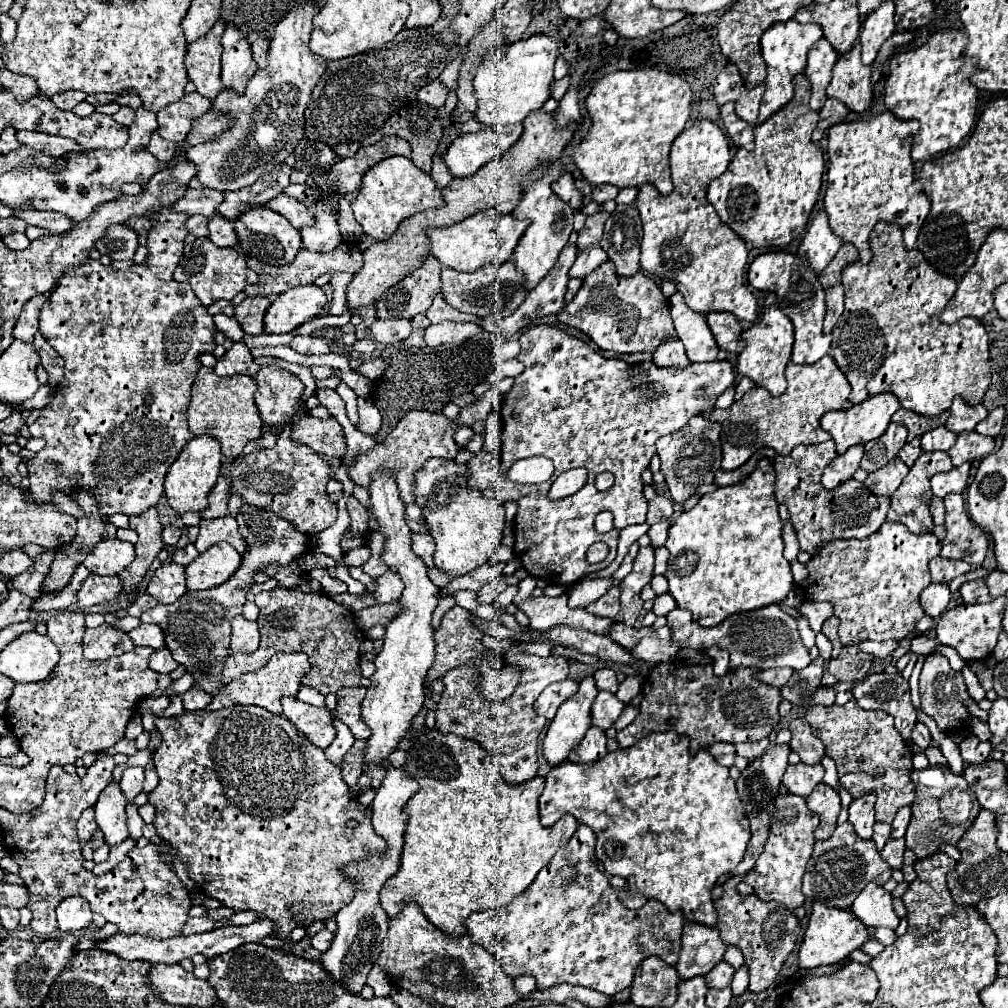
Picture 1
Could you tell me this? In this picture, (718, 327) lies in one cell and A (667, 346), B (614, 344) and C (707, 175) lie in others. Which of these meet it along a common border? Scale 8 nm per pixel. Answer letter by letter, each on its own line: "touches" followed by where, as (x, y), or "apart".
A: apart
B: apart
C: touches (724, 311)

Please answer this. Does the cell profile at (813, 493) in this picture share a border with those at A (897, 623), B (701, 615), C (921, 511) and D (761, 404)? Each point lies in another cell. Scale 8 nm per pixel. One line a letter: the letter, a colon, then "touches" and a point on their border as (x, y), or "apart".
A: touches (849, 539)
B: touches (775, 483)
C: touches (888, 508)
D: touches (799, 445)

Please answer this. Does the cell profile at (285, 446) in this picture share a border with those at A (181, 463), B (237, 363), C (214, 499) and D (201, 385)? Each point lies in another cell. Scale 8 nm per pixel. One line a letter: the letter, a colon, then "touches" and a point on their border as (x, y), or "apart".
A: touches (220, 467)
B: apart
C: touches (228, 483)
D: touches (231, 458)

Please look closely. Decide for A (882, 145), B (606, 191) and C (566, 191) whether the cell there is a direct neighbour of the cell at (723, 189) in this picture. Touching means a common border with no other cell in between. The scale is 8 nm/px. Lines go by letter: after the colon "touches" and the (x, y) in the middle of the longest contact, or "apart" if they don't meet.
A: touches (825, 162)
B: apart
C: apart

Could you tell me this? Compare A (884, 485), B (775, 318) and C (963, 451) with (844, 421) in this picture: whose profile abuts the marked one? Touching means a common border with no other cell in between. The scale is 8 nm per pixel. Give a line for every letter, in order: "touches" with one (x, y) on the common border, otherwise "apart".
A: apart
B: apart
C: apart

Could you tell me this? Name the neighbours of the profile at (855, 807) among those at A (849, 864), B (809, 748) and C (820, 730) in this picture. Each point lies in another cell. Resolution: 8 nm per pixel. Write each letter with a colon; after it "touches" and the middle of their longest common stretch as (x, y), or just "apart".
A: touches (856, 832)
B: apart
C: touches (874, 804)

